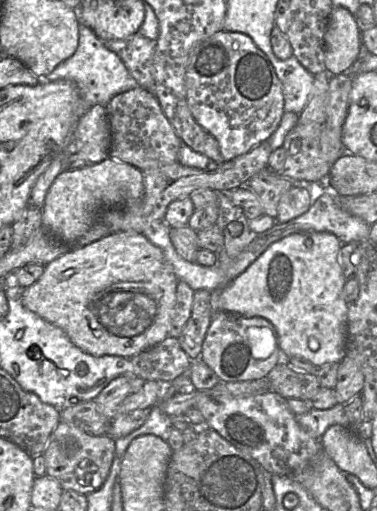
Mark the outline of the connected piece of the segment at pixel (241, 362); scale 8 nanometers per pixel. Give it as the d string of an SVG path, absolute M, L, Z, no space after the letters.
M218 312L212 318L202 344L200 360L215 372L220 382L243 382L264 379L283 360L277 344L277 334L275 339L276 347L268 358L257 360L252 357L252 349L246 331L253 326L274 329L273 325L262 317L244 317L227 312Z

